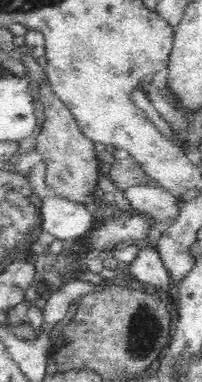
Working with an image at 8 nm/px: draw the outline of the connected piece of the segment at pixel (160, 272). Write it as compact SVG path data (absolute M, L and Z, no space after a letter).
M153 243L140 249L138 257L129 267L129 272L136 280L155 285L162 292L168 290L168 287L172 285L171 271L164 265L163 259Z

